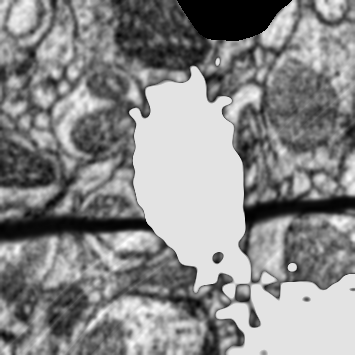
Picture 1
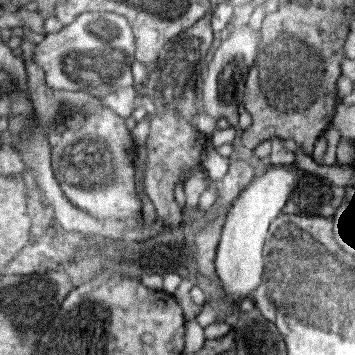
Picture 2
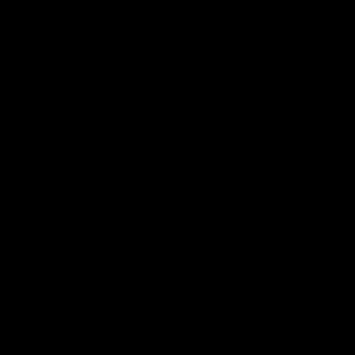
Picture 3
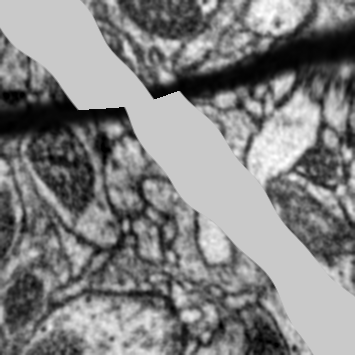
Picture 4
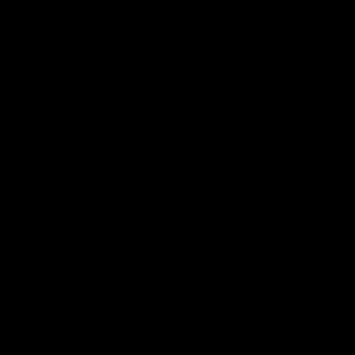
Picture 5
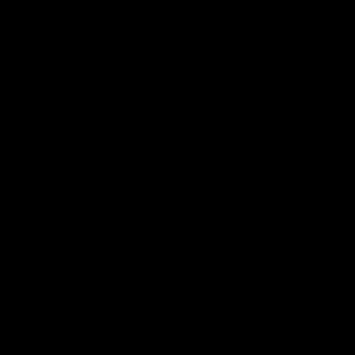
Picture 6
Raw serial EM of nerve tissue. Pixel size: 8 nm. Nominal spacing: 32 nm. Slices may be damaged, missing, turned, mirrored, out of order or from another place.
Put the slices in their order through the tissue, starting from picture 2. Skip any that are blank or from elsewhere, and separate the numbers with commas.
2, 1, 4

